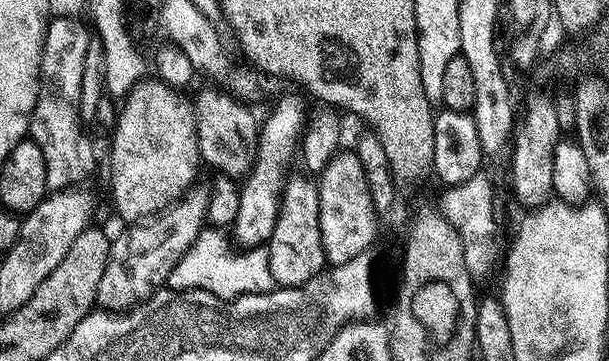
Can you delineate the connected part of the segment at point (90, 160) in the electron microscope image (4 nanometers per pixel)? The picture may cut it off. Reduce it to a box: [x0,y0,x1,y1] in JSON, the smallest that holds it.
[28,16,95,191]

